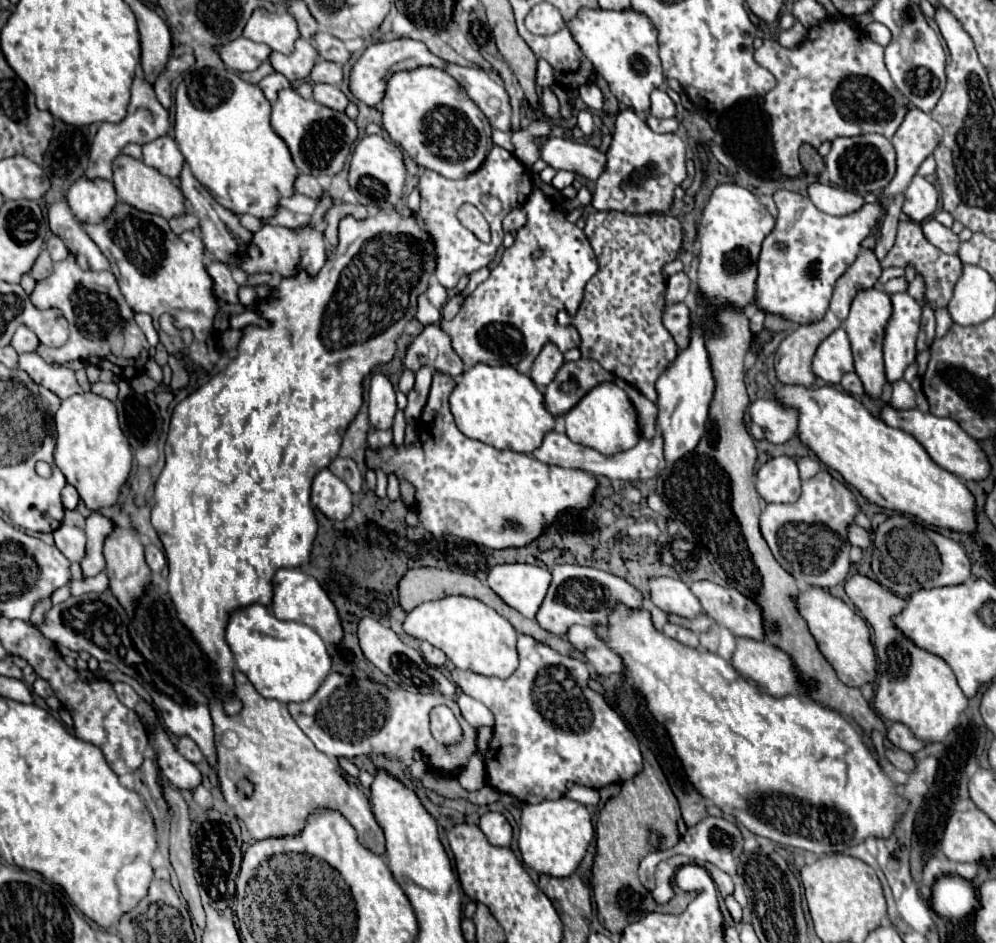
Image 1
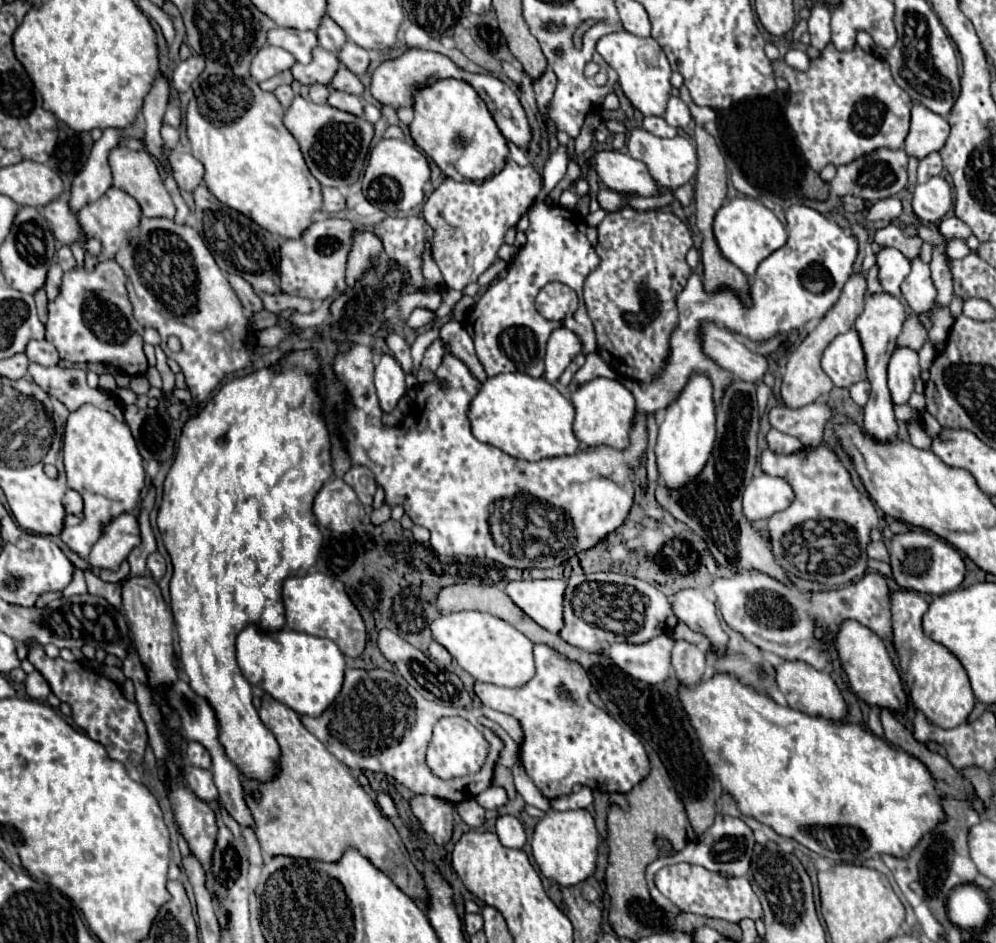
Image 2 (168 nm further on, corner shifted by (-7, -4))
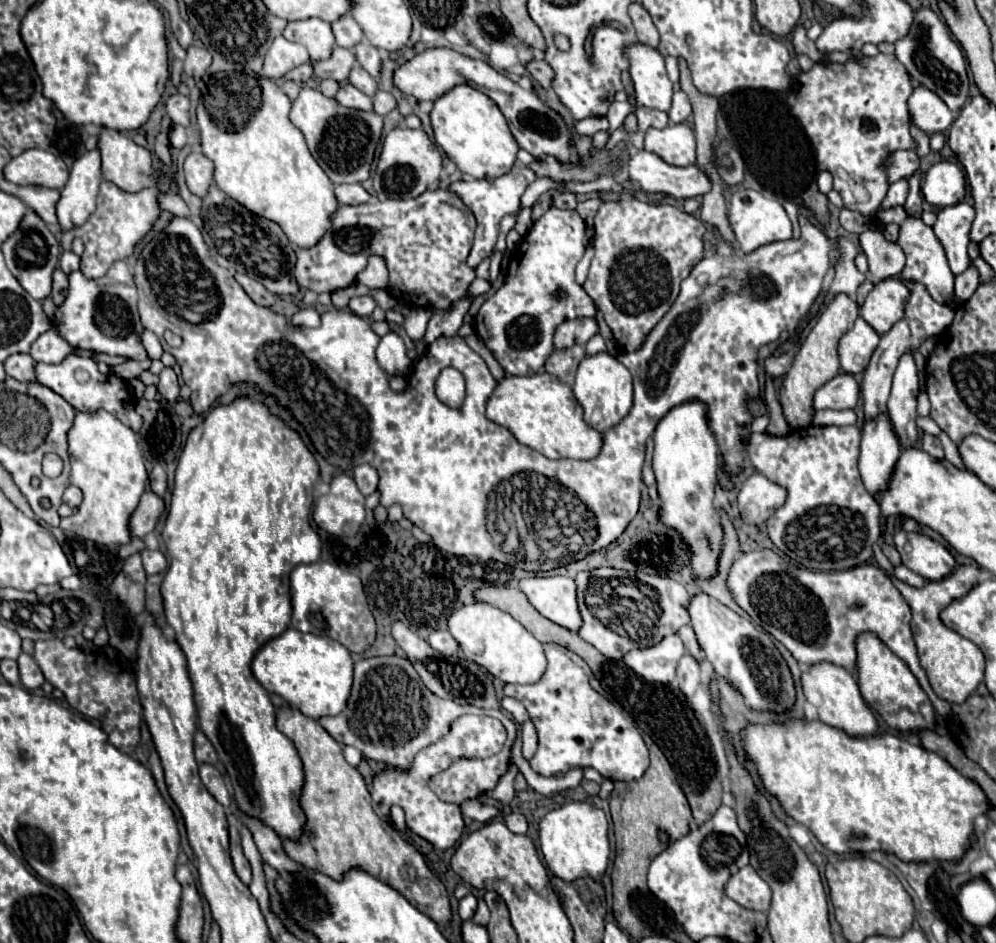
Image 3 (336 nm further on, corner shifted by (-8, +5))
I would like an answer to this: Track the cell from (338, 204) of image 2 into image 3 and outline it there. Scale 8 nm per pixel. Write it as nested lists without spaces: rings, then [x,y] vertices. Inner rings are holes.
[[[338,184],[334,194],[338,204],[362,204],[370,198],[370,194],[360,184]]]

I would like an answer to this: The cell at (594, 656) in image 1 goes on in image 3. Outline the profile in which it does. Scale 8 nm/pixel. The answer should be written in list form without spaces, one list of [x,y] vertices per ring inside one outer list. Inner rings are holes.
[[[678,634],[662,638],[654,648],[636,648],[630,650],[622,660],[636,674],[648,682],[670,682],[676,676],[676,664],[686,652]]]

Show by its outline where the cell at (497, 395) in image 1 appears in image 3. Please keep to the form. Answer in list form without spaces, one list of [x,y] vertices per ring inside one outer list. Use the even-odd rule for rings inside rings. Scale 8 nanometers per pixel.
[[[538,372],[534,376],[506,374],[498,380],[486,402],[486,418],[508,428],[520,444],[544,454],[546,458],[588,460],[602,448],[602,434],[584,424],[582,408],[576,402],[572,388],[548,372]]]

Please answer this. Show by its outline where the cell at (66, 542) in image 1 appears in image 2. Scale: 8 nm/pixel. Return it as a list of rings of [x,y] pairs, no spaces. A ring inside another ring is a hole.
[[[83,405],[69,415],[65,425],[63,451],[67,485],[83,497],[85,517],[77,527],[65,527],[61,539],[79,557],[87,559],[91,547],[103,535],[103,525],[113,517],[119,517],[121,513],[135,511],[141,489],[145,485],[143,459],[137,453],[137,445],[133,441],[133,435],[129,433],[129,427],[95,405]]]

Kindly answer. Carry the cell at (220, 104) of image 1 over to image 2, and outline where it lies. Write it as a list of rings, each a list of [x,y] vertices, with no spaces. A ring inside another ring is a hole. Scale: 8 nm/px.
[[[209,77],[203,95],[211,115],[199,111],[199,101],[191,99],[187,107],[187,137],[191,141],[191,153],[205,165],[205,185],[209,191],[231,209],[237,209],[245,217],[253,219],[257,225],[269,233],[283,239],[297,239],[311,225],[313,213],[321,211],[323,197],[321,185],[311,175],[305,159],[301,155],[297,139],[283,125],[283,105],[273,93],[261,91],[253,79],[239,77]]]

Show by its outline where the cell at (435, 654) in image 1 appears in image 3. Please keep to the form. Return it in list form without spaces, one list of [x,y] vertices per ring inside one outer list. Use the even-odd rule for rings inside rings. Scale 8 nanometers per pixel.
[[[438,630],[428,636],[428,644],[444,656],[454,656],[458,652],[458,642],[450,636],[448,630]]]

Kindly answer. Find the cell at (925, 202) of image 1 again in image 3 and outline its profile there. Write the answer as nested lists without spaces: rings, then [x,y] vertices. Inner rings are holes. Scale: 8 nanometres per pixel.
[[[952,162],[934,164],[922,182],[922,194],[928,204],[944,208],[954,206],[964,196],[964,174]]]

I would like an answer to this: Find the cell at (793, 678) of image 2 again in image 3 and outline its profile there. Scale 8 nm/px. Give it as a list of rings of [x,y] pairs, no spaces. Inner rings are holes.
[[[818,662],[818,664],[810,666],[808,672],[802,672],[802,690],[804,690],[806,700],[816,706],[818,716],[824,724],[840,728],[840,730],[848,732],[850,736],[868,736],[868,734],[876,732],[876,728],[878,728],[876,718],[870,712],[868,704],[864,702],[862,694],[858,690],[856,676],[850,674],[848,670],[834,666],[830,662]]]

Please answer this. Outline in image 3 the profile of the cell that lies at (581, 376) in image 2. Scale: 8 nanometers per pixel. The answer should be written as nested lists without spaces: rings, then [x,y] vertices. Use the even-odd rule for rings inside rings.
[[[596,334],[596,336],[586,344],[586,354],[588,354],[588,356],[594,356],[594,354],[600,354],[600,352],[608,352],[608,348],[606,348],[604,338],[602,338],[600,334]]]

